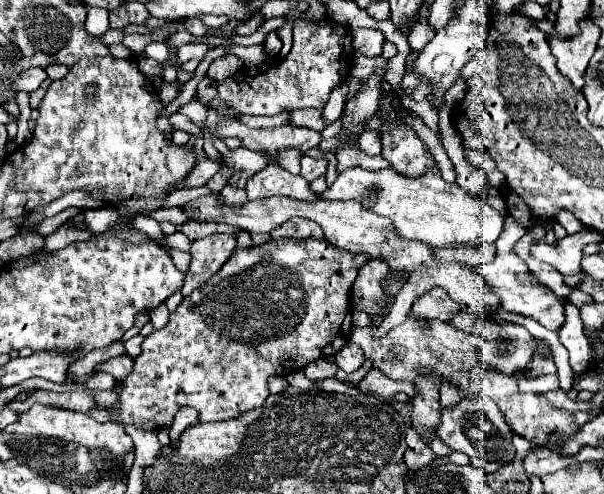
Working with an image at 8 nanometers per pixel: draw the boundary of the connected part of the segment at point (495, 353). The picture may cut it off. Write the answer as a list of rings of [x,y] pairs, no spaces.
[[[459,312],[455,318],[451,318],[451,324],[455,328],[463,330],[463,332],[483,336],[485,342],[479,348],[481,350],[481,358],[483,358],[483,362],[497,366],[501,372],[511,372],[511,374],[521,372],[523,366],[527,366],[529,358],[533,356],[535,340],[533,340],[533,336],[525,328],[521,328],[517,324],[511,324],[511,322],[497,322],[497,324],[493,324],[493,322],[477,322],[475,316],[465,314],[465,312]]]

